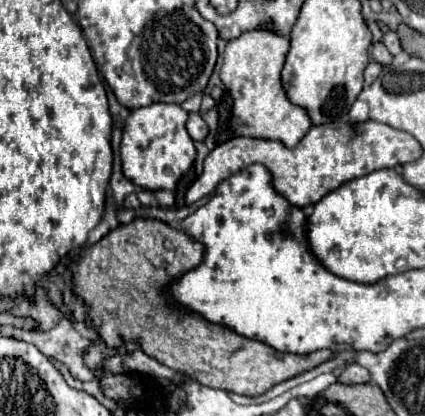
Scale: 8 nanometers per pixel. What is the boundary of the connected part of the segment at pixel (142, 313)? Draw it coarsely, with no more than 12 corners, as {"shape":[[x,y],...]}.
{"shape":[[136,217],[70,257],[110,349],[136,341],[214,389],[262,395],[330,349],[280,353],[162,289],[202,245]]}

